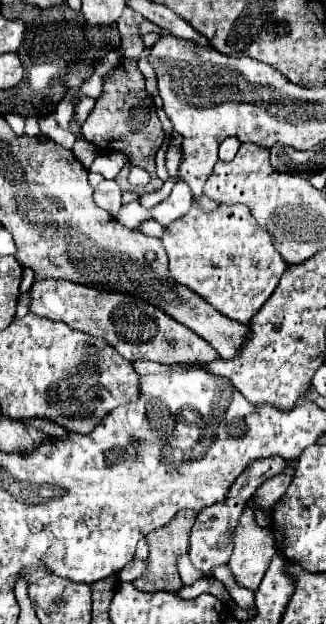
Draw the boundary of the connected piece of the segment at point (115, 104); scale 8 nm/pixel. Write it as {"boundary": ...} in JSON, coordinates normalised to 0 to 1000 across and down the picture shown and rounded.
{"boundary":[[[380,93],[344,115],[325,119],[319,144],[294,160],[294,176],[276,179],[270,192],[252,202],[252,218],[307,240],[380,244],[405,253],[411,266],[442,269],[460,285],[479,285],[472,250],[491,240],[509,212],[485,183],[448,176],[472,176],[472,157],[448,144],[448,125],[423,112],[423,103],[411,96]]]}

